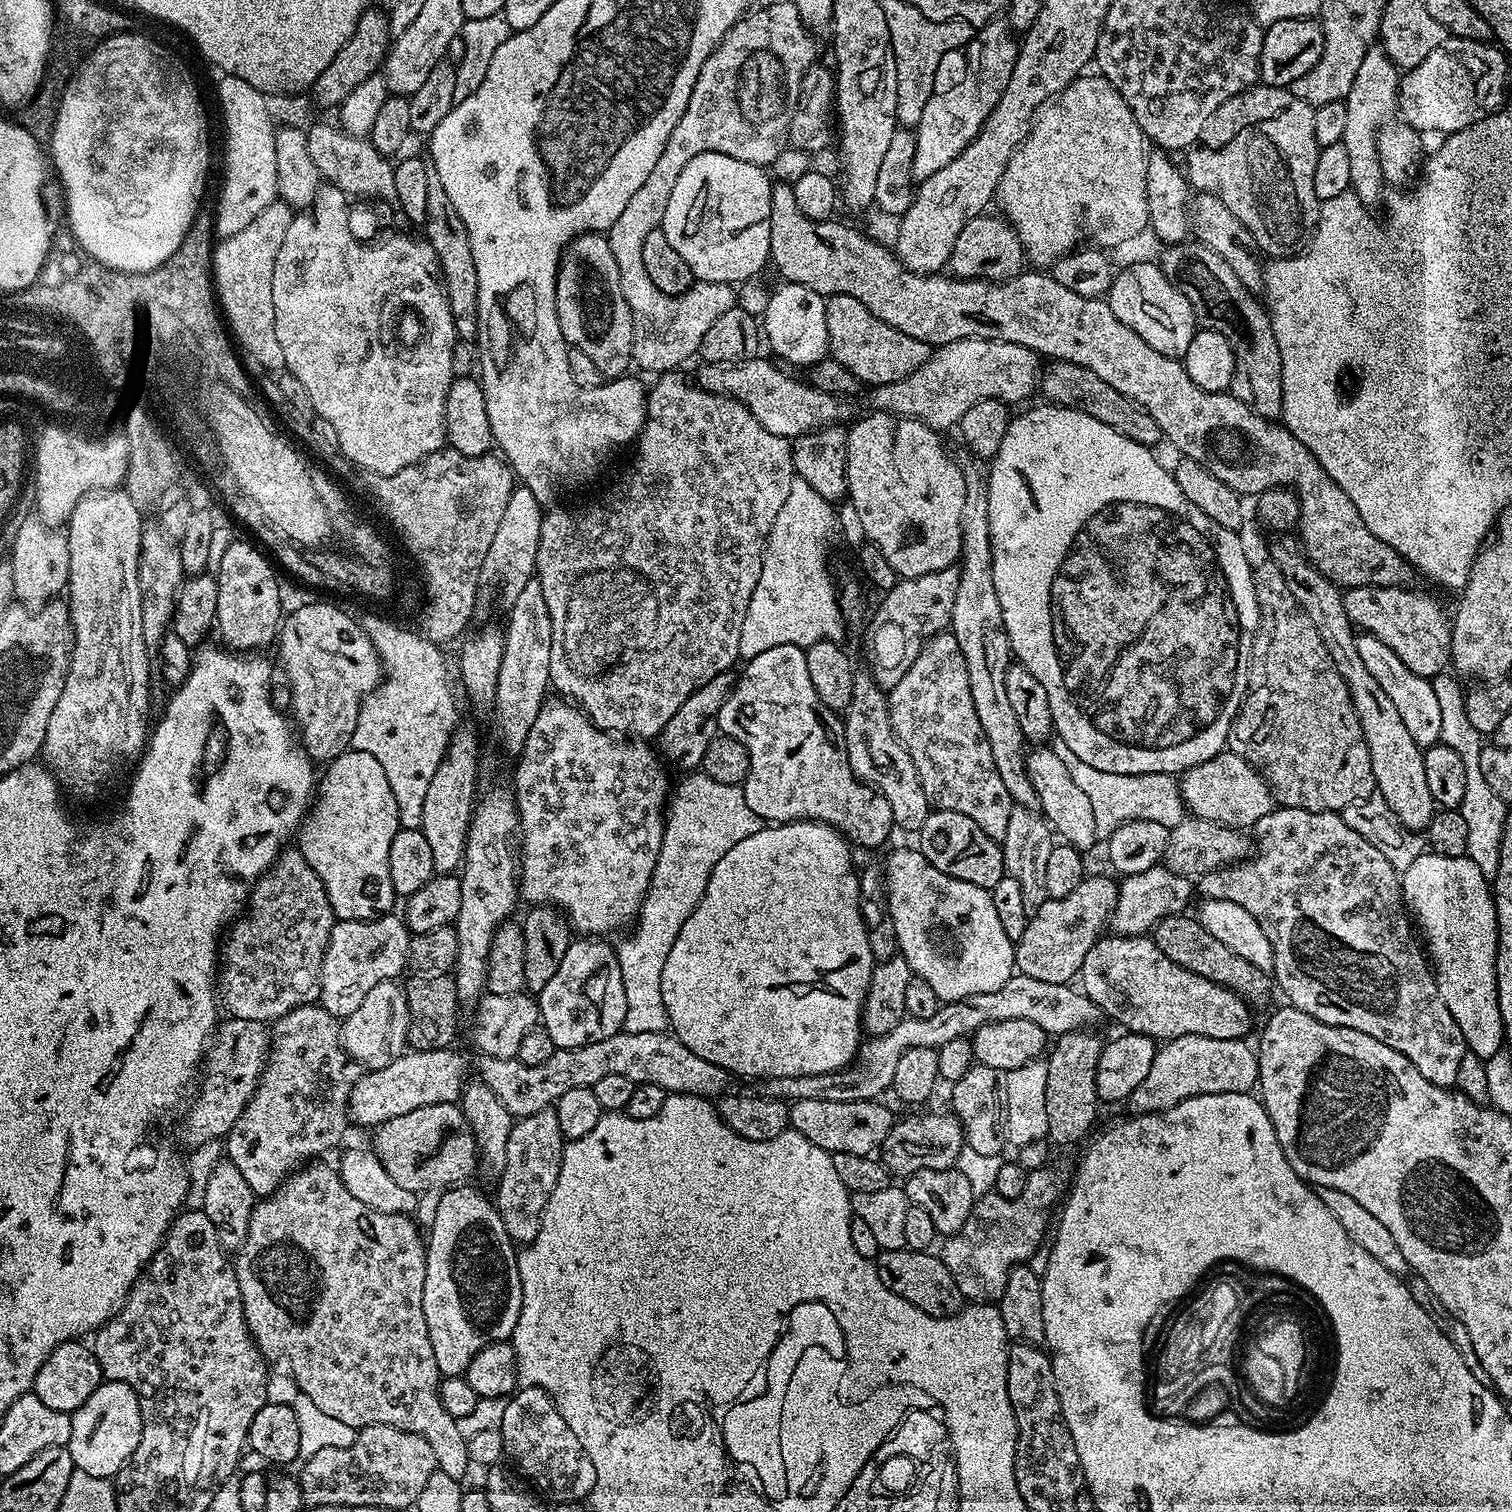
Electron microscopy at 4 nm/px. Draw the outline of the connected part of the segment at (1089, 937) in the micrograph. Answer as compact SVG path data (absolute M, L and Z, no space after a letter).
M1090 874L1066 898L1048 899L1029 917L1025 933L1015 941L1017 971L1023 976L1038 978L1038 982L1072 984L1090 947L1111 919L1118 888L1115 879Z

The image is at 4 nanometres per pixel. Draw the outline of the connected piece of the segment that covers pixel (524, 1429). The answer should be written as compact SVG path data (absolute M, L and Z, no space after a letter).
M541 1388L519 1389L509 1399L499 1429L505 1455L511 1457L521 1475L541 1493L550 1496L551 1501L583 1501L591 1495L597 1481L596 1464Z

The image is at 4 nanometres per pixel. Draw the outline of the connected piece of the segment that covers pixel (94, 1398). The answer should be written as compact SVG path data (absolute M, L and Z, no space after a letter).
M104 1380L78 1410L71 1413L70 1442L66 1445L75 1471L112 1478L131 1460L142 1438L140 1399L126 1382Z

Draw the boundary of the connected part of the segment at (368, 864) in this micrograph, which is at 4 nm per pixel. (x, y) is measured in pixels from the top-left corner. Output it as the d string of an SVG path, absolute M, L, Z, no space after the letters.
M349 750L343 752L339 758L331 761L327 765L328 768L318 780L318 787L314 793L314 799L310 805L310 811L307 813L306 819L298 829L298 847L302 855L306 858L309 866L318 874L318 878L322 878L326 894L330 898L330 906L337 920L374 920L378 916L389 915L393 911L392 903L398 900L394 886L390 882L390 842L394 842L394 834L400 832L400 811L398 810L398 802L394 802L394 790L390 790L390 782L386 779L386 770L382 766L382 762L378 762L378 758L374 758L374 754L366 754Z

